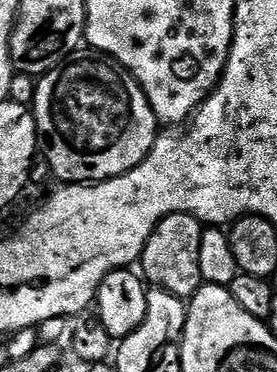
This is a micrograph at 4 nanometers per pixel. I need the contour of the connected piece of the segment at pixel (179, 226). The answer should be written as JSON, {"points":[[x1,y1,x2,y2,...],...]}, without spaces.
{"points":[[173,213,165,217,149,236,145,250,141,252,140,272,150,286,167,291,171,295,188,299,201,288,203,282,199,271,199,239,202,222,186,213]]}

